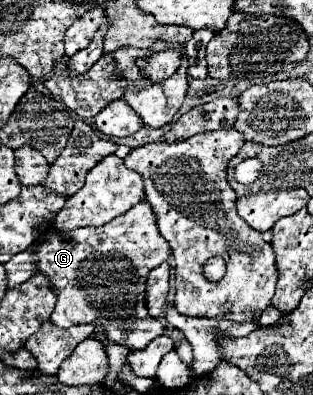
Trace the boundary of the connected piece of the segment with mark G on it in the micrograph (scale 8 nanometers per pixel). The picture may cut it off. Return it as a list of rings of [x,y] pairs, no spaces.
[[[140,201],[124,215],[104,227],[84,227],[74,231],[48,231],[48,239],[34,245],[38,273],[50,281],[58,297],[52,323],[66,327],[66,317],[82,317],[82,307],[100,307],[98,319],[110,343],[128,349],[144,349],[154,337],[166,333],[164,321],[146,311],[144,289],[148,273],[172,253],[168,241],[156,229],[156,215],[148,201]]]

